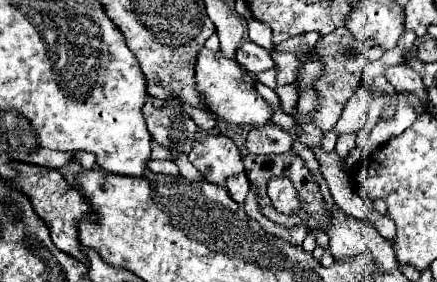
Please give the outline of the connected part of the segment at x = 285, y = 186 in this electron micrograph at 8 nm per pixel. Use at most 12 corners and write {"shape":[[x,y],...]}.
{"shape":[[271,178],[267,192],[275,210],[285,216],[303,206],[289,178]]}

